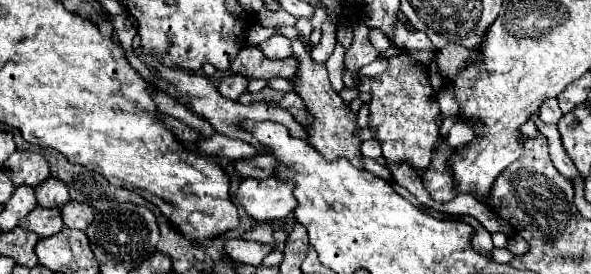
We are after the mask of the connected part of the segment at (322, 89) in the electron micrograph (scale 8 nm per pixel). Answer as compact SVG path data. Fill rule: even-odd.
M299 18L295 28L299 30L301 38L295 38L291 42L293 46L293 58L299 62L299 72L295 74L293 78L293 84L295 84L295 94L305 102L305 108L307 112L313 116L313 122L309 126L305 126L307 130L307 140L309 144L319 152L323 154L327 160L337 160L337 158L347 158L349 162L353 162L353 166L357 168L363 168L363 162L361 162L361 152L359 152L359 140L355 138L355 132L357 132L357 116L353 114L353 110L349 108L349 104L345 104L341 100L341 96L333 90L331 82L329 82L329 76L327 76L327 68L325 64L319 64L311 58L311 44L309 44L309 38L311 38L311 22L307 18Z

